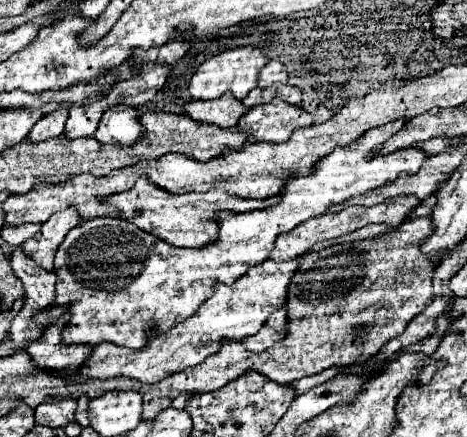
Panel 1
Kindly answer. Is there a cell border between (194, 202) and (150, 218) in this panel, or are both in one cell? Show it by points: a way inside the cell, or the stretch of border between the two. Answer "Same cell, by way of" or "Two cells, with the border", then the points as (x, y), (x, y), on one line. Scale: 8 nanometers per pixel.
Same cell, by way of (170, 204), (157, 217)

